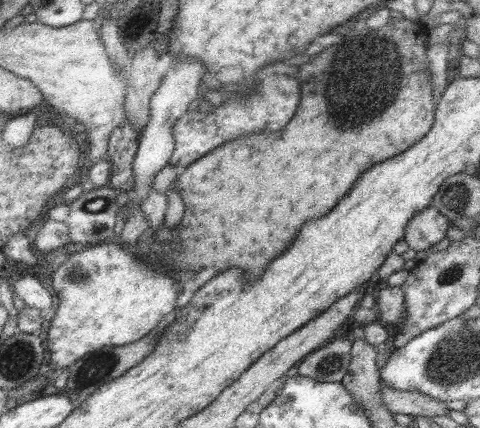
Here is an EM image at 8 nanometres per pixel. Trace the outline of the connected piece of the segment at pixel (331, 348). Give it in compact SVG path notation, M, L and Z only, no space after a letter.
M346 338L330 340L306 355L299 363L298 374L317 382L341 382L350 362L350 345Z

